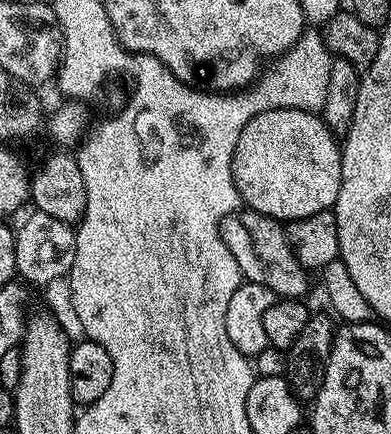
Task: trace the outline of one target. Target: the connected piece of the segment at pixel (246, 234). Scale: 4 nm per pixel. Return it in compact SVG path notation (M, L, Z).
M248 208L232 210L221 221L221 239L223 244L227 244L227 252L235 256L235 264L239 264L244 281L271 288L271 292L275 292L278 299L306 297L310 275L294 256L293 249L289 247L286 227L277 219Z

